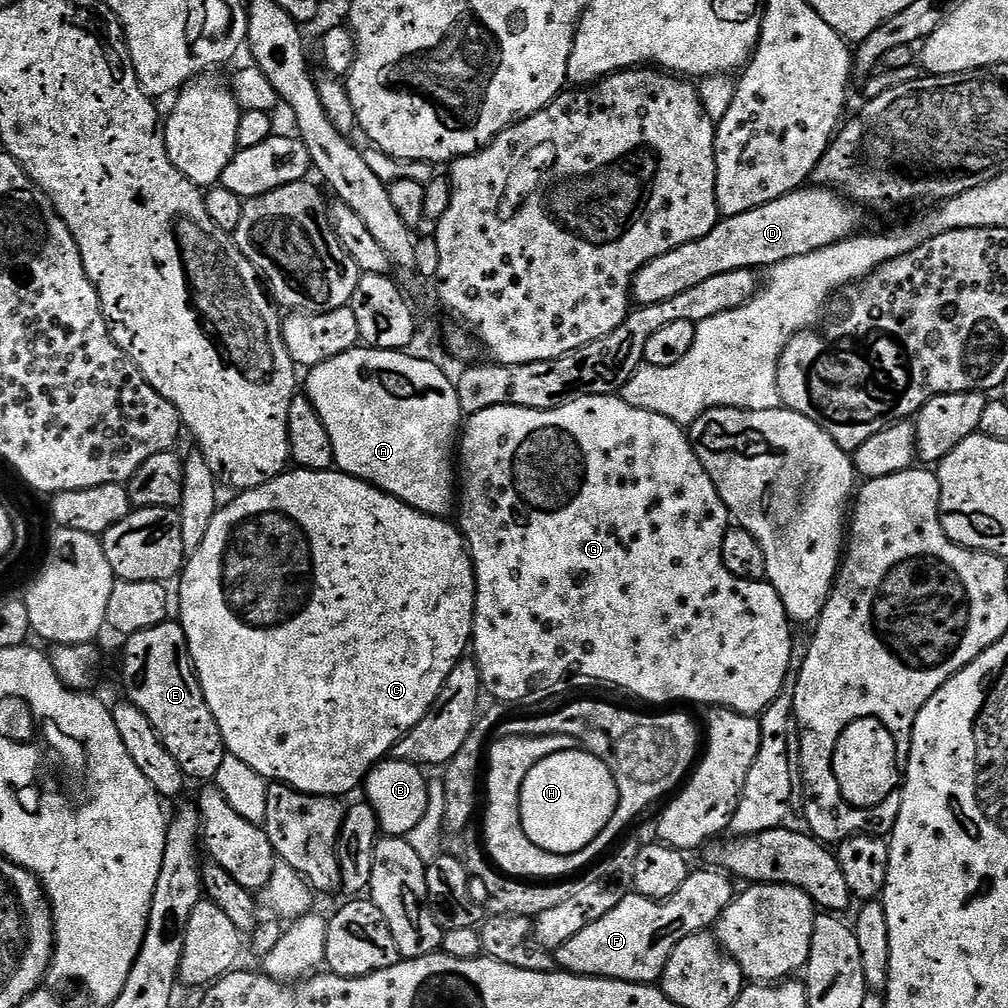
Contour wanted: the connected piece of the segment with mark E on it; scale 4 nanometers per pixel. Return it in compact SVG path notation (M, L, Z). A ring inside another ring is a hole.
M165 622L150 630L135 632L123 643L123 695L146 714L158 738L162 738L162 746L174 754L174 762L178 762L189 781L215 781L224 767L224 739L210 706L206 706L183 626L178 622Z

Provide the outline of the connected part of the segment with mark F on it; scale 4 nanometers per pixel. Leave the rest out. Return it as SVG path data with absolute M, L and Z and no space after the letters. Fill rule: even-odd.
M689 871L686 882L665 900L651 900L635 894L622 898L614 910L586 925L556 949L555 963L575 976L602 976L605 980L655 985L680 939L715 925L733 902L733 881L723 871L708 871L712 872Z

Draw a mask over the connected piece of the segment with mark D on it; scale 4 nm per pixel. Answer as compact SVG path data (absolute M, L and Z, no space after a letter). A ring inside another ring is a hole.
M805 186L774 202L766 202L766 206L746 210L746 214L723 217L716 223L714 230L706 234L706 238L698 238L686 246L678 246L639 268L636 275L632 277L632 300L640 306L666 302L682 294L682 290L690 290L690 286L698 286L698 282L706 282L706 278L714 278L718 274L727 272L737 272L743 268L768 270L774 264L781 264L790 258L798 258L802 254L810 254L820 248L837 244L840 240L849 239L859 229L856 228L860 224L859 211L861 212L859 207L853 206L841 193L831 187Z

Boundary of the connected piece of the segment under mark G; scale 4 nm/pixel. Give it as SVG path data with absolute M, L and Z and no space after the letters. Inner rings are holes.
M619 395L610 396L577 396L569 404L563 404L560 408L550 410L538 410L537 408L519 408L513 404L502 406L490 406L478 414L467 417L462 428L462 435L458 440L458 512L460 508L460 520L458 527L464 534L469 552L472 553L472 568L476 572L476 616L472 620L471 651L478 670L480 671L480 683L483 691L488 692L496 700L504 704L520 704L532 696L532 688L548 688L567 676L585 676L585 681L599 682L604 686L619 688L629 696L640 702L647 702L657 706L672 706L675 700L689 700L692 704L708 704L712 708L729 708L735 712L745 712L747 716L756 716L768 708L783 688L786 679L787 668L790 666L791 644L794 635L790 627L790 621L786 610L782 606L782 598L774 590L774 586L764 580L743 580L730 570L722 562L722 538L728 533L730 527L730 513L728 507L722 502L714 482L708 471L702 466L698 454L692 449L692 441L689 433L679 424L675 424L670 418L662 414L654 414L650 410L638 410L638 406L630 406Z

